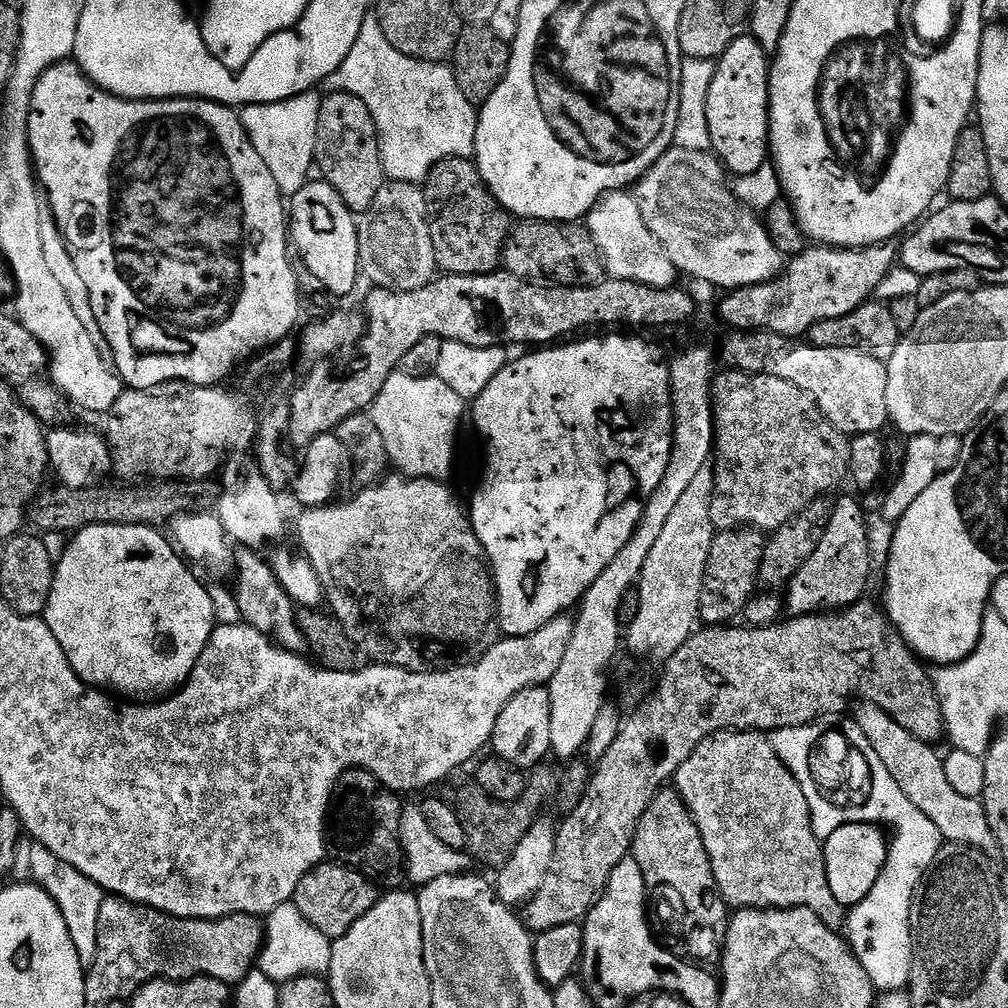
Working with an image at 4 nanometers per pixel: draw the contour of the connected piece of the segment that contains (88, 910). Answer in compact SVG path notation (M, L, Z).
M22 842L18 846L18 858L14 858L12 876L20 882L27 881L31 877L41 888L45 888L50 898L54 898L54 902L62 910L62 916L66 918L66 924L70 930L70 936L74 938L74 946L78 950L78 958L82 966L86 970L91 969L98 954L98 914L102 910L106 893L86 874L82 874L74 866L58 858L58 854L44 848L42 844L33 843L31 847L32 852L28 849L27 843Z

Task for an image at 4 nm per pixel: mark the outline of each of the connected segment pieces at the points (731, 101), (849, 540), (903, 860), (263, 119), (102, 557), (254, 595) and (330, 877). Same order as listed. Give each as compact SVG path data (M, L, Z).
M742 34L725 50L715 61L716 73L714 82L710 82L710 94L706 98L706 122L710 126L710 138L712 139L712 152L722 161L723 167L733 172L733 177L749 176L761 168L770 156L770 109L768 107L768 74L770 71L770 56L763 46L756 41L751 34Z
M844 496L835 501L832 517L828 523L828 532L822 534L822 542L818 542L818 550L810 554L810 558L794 574L794 578L786 585L786 608L793 617L820 614L825 610L843 610L860 603L865 599L868 579L872 576L872 552L868 549L868 524L864 521L864 512L860 504L850 497Z
M856 764L856 772L852 772L852 788L853 788L853 790L856 790L856 789L860 789L860 790L862 790L862 788L864 788L864 792L865 792L865 796L864 796L864 797L860 797L860 796L859 796L859 794L856 794L856 795L853 795L853 796L852 796L852 797L851 797L851 800L850 800L850 803L849 803L849 804L844 804L844 805L843 805L843 806L841 806L841 808L840 808L840 812L836 812L836 816L844 816L844 820L840 820L840 827L838 827L838 825L837 825L837 824L828 824L828 833L830 833L830 832L833 832L833 831L834 831L834 830L838 830L838 829L839 829L839 828L841 828L841 827L842 827L842 826L846 826L846 825L847 825L847 824L867 824L867 823L869 823L869 824L875 824L875 825L877 825L877 826L885 826L885 825L884 825L884 824L889 824L889 826L890 826L890 827L892 827L892 828L893 828L893 832L892 832L892 836L891 836L891 832L890 832L890 843L889 843L889 845L888 845L888 861L887 861L887 863L886 863L886 865L888 865L888 867L889 867L889 870L888 870L888 872L886 872L886 871L884 871L884 870L882 870L882 874L883 874L883 876L884 876L884 880L880 880L880 884L878 884L878 883L876 883L876 882L874 882L874 886L873 886L873 887L872 887L872 889L871 889L871 890L870 890L870 894L866 894L866 898L862 898L862 902L858 902L858 903L857 903L857 904L854 904L854 905L851 905L851 908L850 908L850 911L849 911L849 912L848 912L848 913L847 913L847 916L846 916L846 939L847 939L847 941L848 941L848 943L849 943L849 945L850 945L850 947L851 947L851 949L852 949L852 951L853 951L853 952L855 952L855 953L856 953L856 957L857 957L857 958L858 958L858 962L862 962L862 966L863 966L863 967L864 967L864 969L865 969L865 970L866 970L866 974L867 974L867 975L868 975L868 977L870 977L870 978L871 978L871 979L872 979L872 987L873 987L873 988L875 988L875 989L877 989L877 990L879 990L879 991L880 991L880 992L881 992L881 993L886 993L886 992L898 992L898 991L901 991L901 990L904 990L904 989L907 989L907 988L908 988L908 987L909 987L909 984L910 984L910 981L911 981L911 978L912 978L912 897L913 897L913 896L915 896L915 894L916 894L916 889L917 889L917 888L919 888L919 887L920 887L920 885L921 885L921 883L922 883L922 881L923 881L923 879L924 879L924 873L925 873L925 871L926 871L926 870L927 870L927 869L928 869L928 868L929 868L929 866L931 866L931 865L932 865L932 863L933 863L933 862L934 862L934 858L935 858L935 857L936 857L936 855L938 855L938 853L940 853L940 849L941 849L941 847L942 847L942 837L941 837L941 835L940 835L940 831L939 831L939 830L938 830L938 826L934 826L934 822L930 822L930 818L926 818L926 814L922 814L922 810L918 810L918 806L914 806L914 802L910 802L910 798L906 798L906 794L902 794L902 790L901 790L901 789L900 789L900 787L899 787L899 786L898 786L898 782L894 782L894 778L890 778L890 770L885 770L885 772L880 772L880 768L868 768L868 767L867 767L867 766L866 766L866 767L865 767L865 768L860 768L860 764Z
M313 90L291 96L288 100L278 100L269 104L250 104L239 113L242 126L248 132L254 150L266 162L266 166L274 174L274 182L285 197L292 197L302 190L302 186L309 183L308 171L313 171L316 158L316 135L318 134L318 114L320 113L321 93Z
M141 524L90 526L75 533L69 539L68 547L65 548L64 553L58 558L54 586L50 590L50 598L42 618L48 623L50 630L58 638L62 650L68 655L72 669L79 674L80 679L85 684L101 690L111 690L113 693L121 692L121 694L116 694L124 698L164 698L175 693L188 681L198 658L202 658L202 650L206 650L206 646L210 642L212 629L217 627L218 624L216 608L212 605L212 596L204 589L203 582L191 570L193 571L186 563L185 557L177 551L173 541L161 529L142 526Z
M244 546L235 553L234 572L236 568L236 604L240 607L243 623L249 628L257 628L262 635L271 638L279 647L288 652L304 654L309 651L304 629L300 627L297 605L292 603L290 594L278 582L271 563L259 556L259 551Z
M322 862L316 868L311 868L306 878L298 882L294 902L315 928L322 930L322 934L329 938L335 938L346 934L346 930L350 930L350 926L354 926L354 922L366 914L366 910L376 905L378 891L377 885L364 873L343 862L328 863Z

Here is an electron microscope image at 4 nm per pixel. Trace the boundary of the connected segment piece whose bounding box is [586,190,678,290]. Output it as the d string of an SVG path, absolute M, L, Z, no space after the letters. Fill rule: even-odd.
M621 190L601 199L600 203L588 213L586 229L592 236L598 253L604 263L604 271L609 277L618 280L633 280L651 288L671 289L678 279L674 262L660 244L660 240L646 226L642 210L635 195Z

